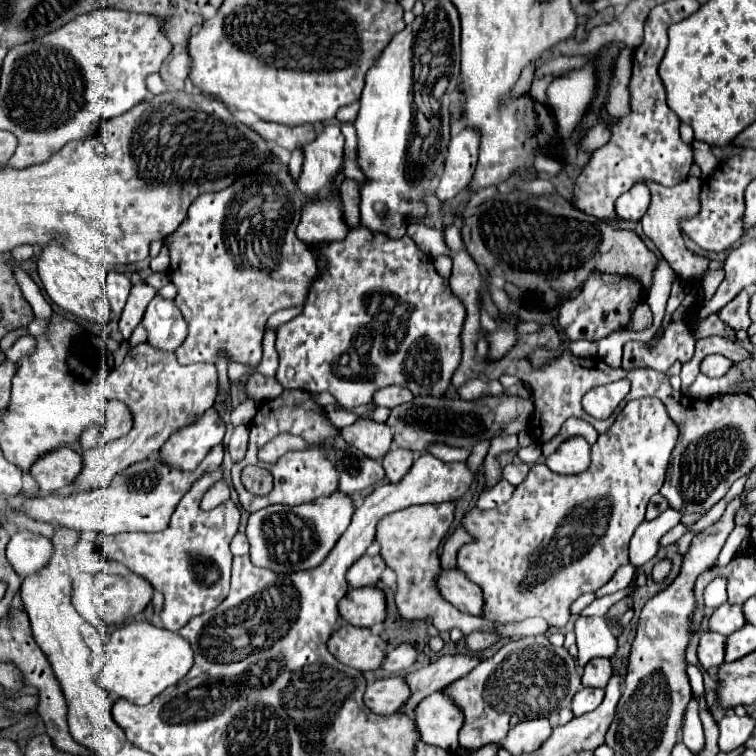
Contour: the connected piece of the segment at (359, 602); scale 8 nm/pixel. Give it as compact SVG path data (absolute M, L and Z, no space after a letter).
M350 588L338 604L340 614L354 626L372 626L386 618L386 596L380 588Z

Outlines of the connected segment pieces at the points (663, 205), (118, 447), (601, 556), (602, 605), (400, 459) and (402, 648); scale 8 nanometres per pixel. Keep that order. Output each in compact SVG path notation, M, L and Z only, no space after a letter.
M690 176L688 180L672 186L672 188L666 188L666 186L660 186L656 182L644 182L650 192L652 192L652 202L650 202L650 208L648 212L644 214L644 218L640 220L642 222L642 228L644 228L644 234L656 244L656 248L662 252L664 260L670 264L670 268L678 274L678 278L682 280L694 280L694 278L700 278L700 274L706 270L708 266L708 260L702 258L702 256L696 256L692 254L686 244L684 244L684 238L682 238L682 230L680 230L680 220L686 220L686 218L694 218L698 212L700 212L700 190L702 190L702 180L700 178L694 178Z
M146 342L132 348L122 362L114 368L104 382L104 396L122 400L134 414L134 428L128 436L112 440L100 448L84 450L84 468L68 490L88 490L108 486L114 474L126 466L146 460L158 452L172 432L186 426L196 414L208 410L216 400L216 368L212 364L190 364L180 366L172 352L162 352Z
M638 398L638 400L632 400L624 406L624 410L618 414L616 422L612 424L612 428L604 434L598 436L598 442L592 446L592 462L588 466L586 472L582 474L576 474L576 476L560 476L556 472L552 472L546 464L532 464L530 468L530 474L528 478L514 490L512 498L492 510L480 510L480 508L472 508L464 520L462 520L462 526L466 528L468 534L472 534L476 538L474 544L464 544L460 550L458 550L458 568L464 570L466 578L476 582L480 588L482 588L482 594L484 594L484 602L486 602L486 608L484 608L484 618L490 618L490 620L496 620L496 622L516 622L516 620L526 620L526 618L534 618L534 616L540 616L544 618L550 626L564 626L568 620L570 620L570 604L586 594L586 592L596 592L600 586L604 586L620 566L626 566L630 564L628 562L628 542L636 530L636 526L640 526L640 522L644 522L644 512L646 512L646 506L650 502L650 498L654 494L660 492L660 486L664 484L664 474L666 474L666 468L668 468L668 462L670 462L670 454L674 450L674 444L676 444L676 438L678 438L678 428L674 426L672 418L668 418L666 410L664 410L664 404L658 400L658 398Z
M628 588L626 590L622 590L622 592L616 592L616 594L610 594L610 596L602 596L602 598L596 598L590 606L586 606L580 614L582 616L604 616L606 612L608 612L608 608L614 604L614 602L618 602L618 600L622 600L624 596L628 596L630 592L628 592Z
M392 448L384 458L382 458L382 466L386 470L386 476L390 482L400 482L404 478L404 474L412 468L412 452L404 450L404 448Z
M404 642L392 652L388 652L382 668L390 674L402 674L402 670L410 670L414 666L416 658L418 658L418 650L412 644Z

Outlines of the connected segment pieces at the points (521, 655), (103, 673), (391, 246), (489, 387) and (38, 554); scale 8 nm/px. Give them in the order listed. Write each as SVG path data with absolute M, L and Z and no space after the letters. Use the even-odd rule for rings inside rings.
M538 634L504 644L492 658L480 662L476 670L442 692L450 694L452 702L456 702L464 714L460 746L474 752L488 742L502 742L508 730L522 720L548 718L554 706L556 712L570 706L578 688L582 688L582 684L574 658L566 648L554 648L546 636Z
M132 622L116 628L104 644L104 668L98 674L98 684L110 696L126 698L132 704L148 704L162 690L176 684L192 668L192 648L178 632L158 628L150 622Z
M362 226L352 228L346 240L314 248L312 254L324 254L328 266L318 274L314 286L310 288L302 314L282 324L276 332L276 350L280 356L276 380L290 390L300 388L306 392L330 392L348 408L368 404L376 390L390 384L408 386L414 396L442 398L462 358L460 330L466 310L436 274L428 254L424 254L408 236L390 240L384 234L372 236L372 232ZM288 366L296 372L292 380L286 378Z
M472 379L457 390L459 396L464 400L476 400L485 395L500 396L504 388L499 380L483 382L480 379Z
M16 532L6 548L6 558L18 576L38 574L52 560L52 542L40 534Z

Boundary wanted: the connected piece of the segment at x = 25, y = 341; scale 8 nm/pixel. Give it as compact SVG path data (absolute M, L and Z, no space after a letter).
M20 336L16 344L6 352L6 358L12 362L18 362L20 358L28 356L32 350L36 350L36 338L34 336Z

